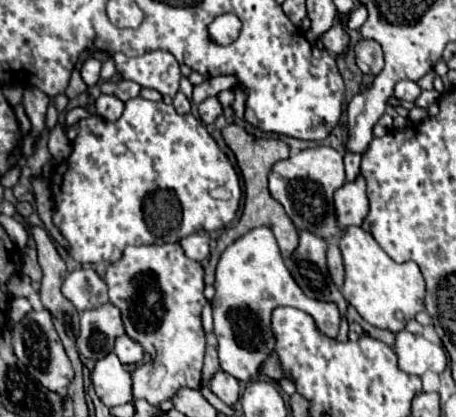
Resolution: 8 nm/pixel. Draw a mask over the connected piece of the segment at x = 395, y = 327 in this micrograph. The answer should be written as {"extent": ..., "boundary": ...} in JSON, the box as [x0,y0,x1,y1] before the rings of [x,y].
{"extent":[340,230,424,334],"boundary":[[[346,230],[340,240],[340,250],[346,266],[346,280],[340,288],[342,296],[368,324],[396,334],[404,330],[408,320],[424,310],[424,278],[414,262],[396,264],[372,234],[364,230]]]}

